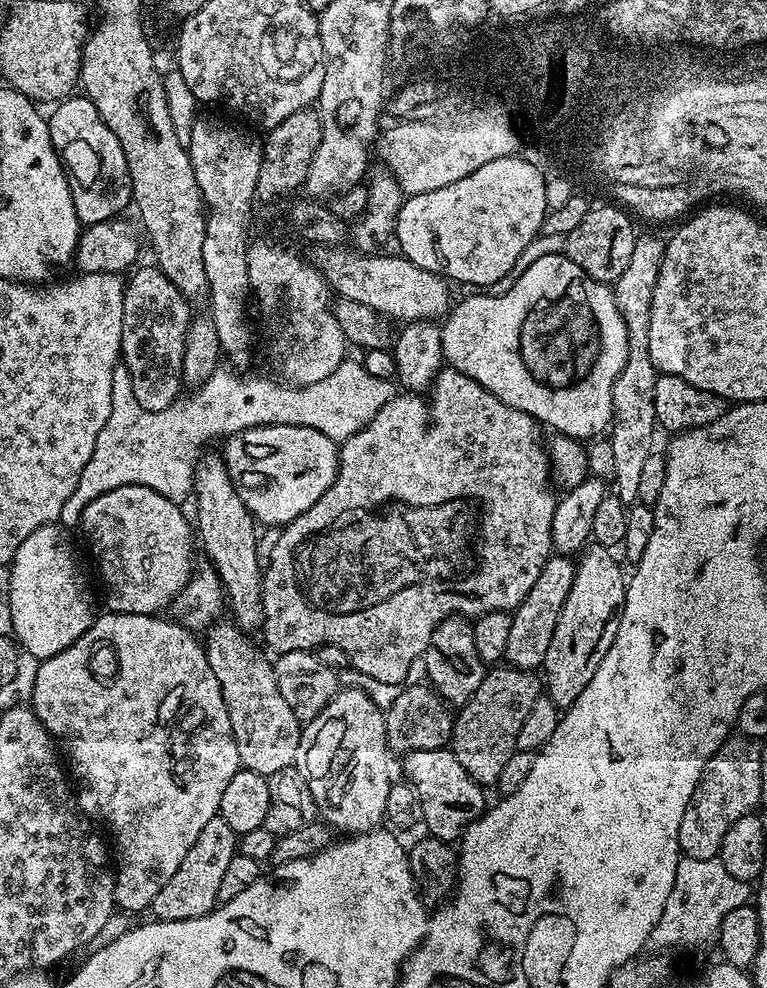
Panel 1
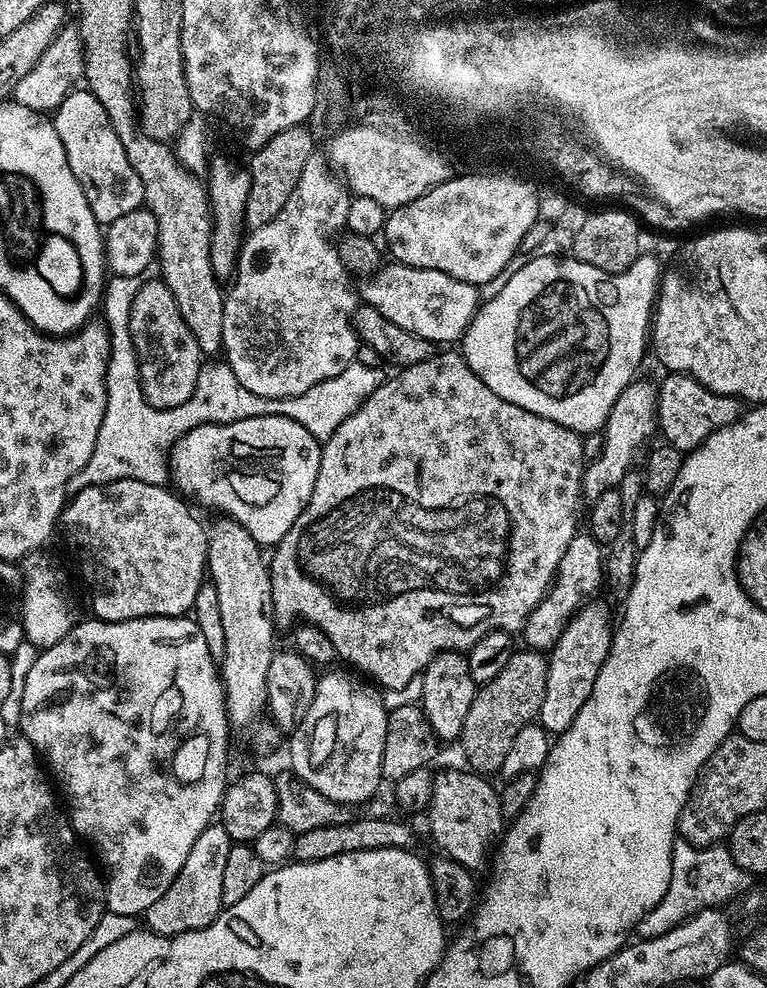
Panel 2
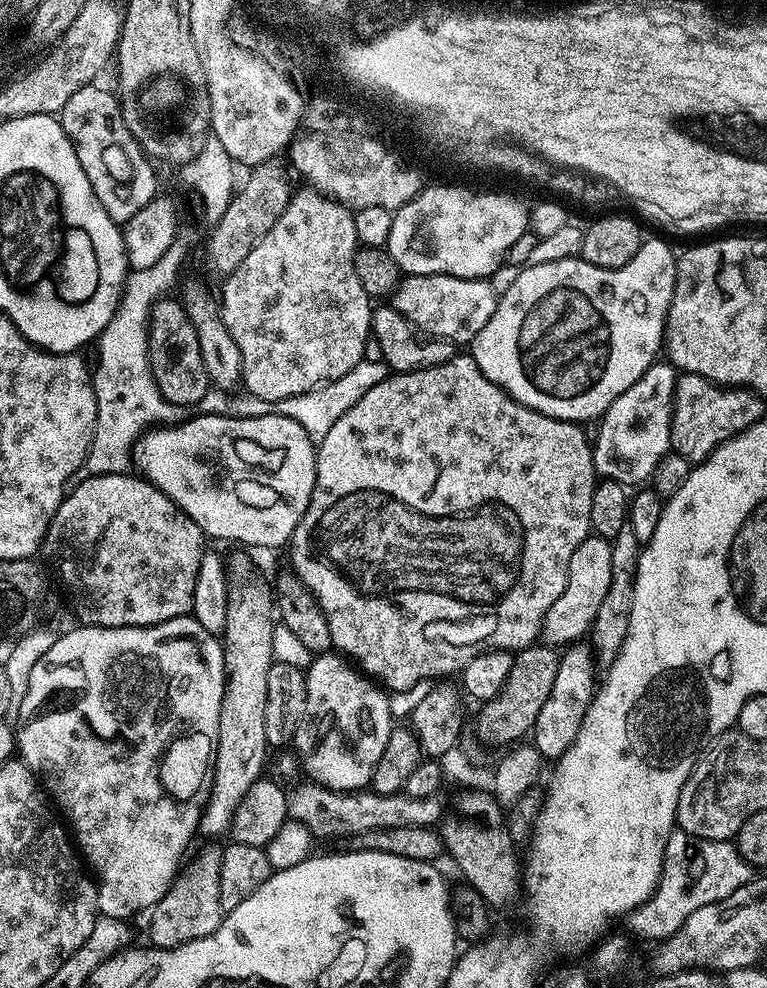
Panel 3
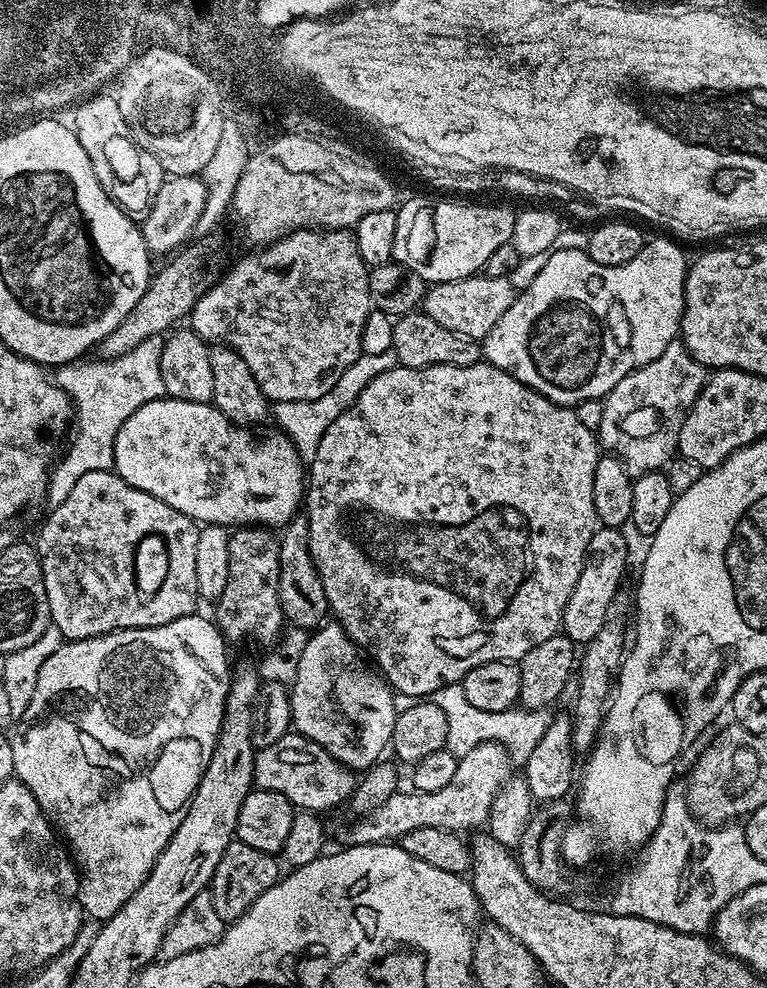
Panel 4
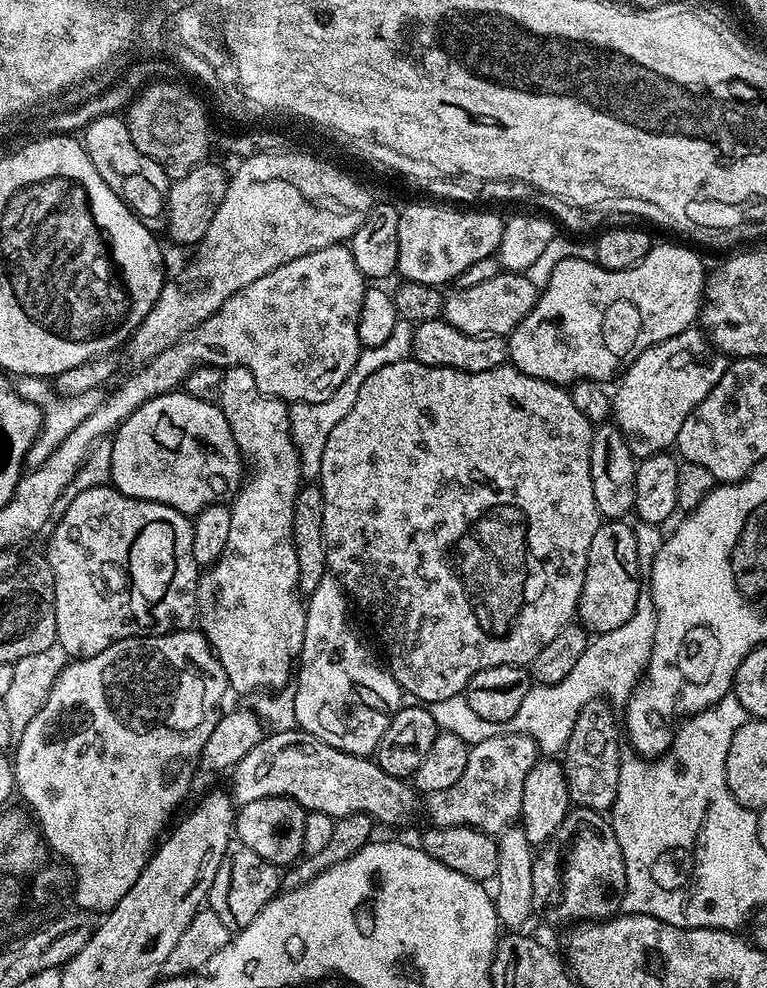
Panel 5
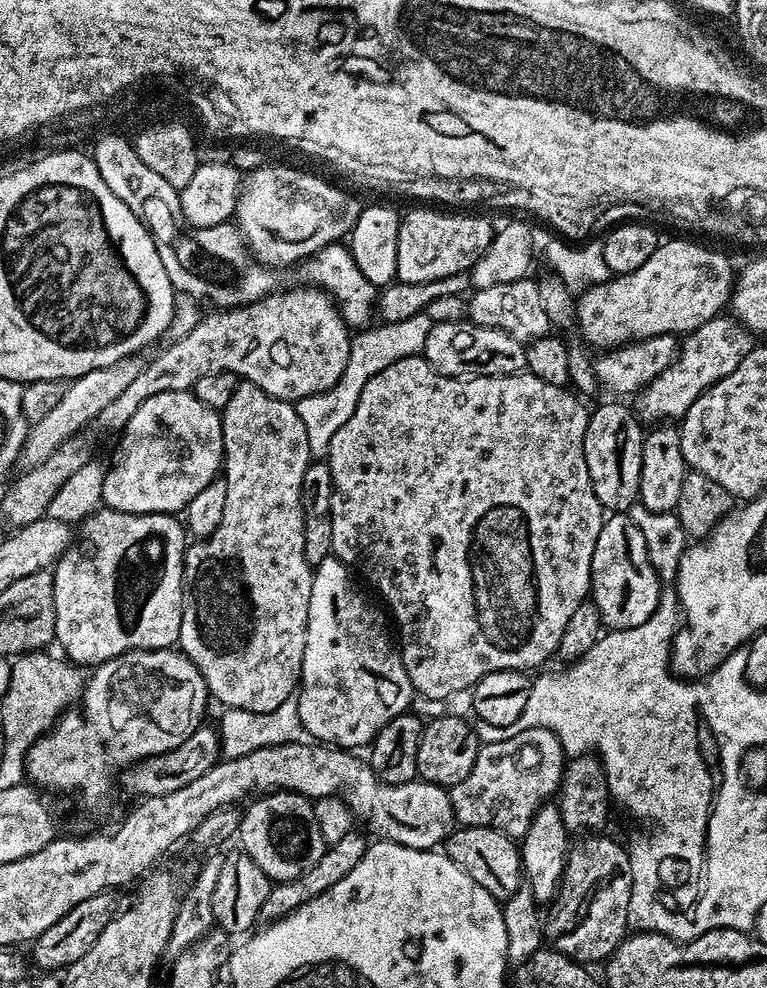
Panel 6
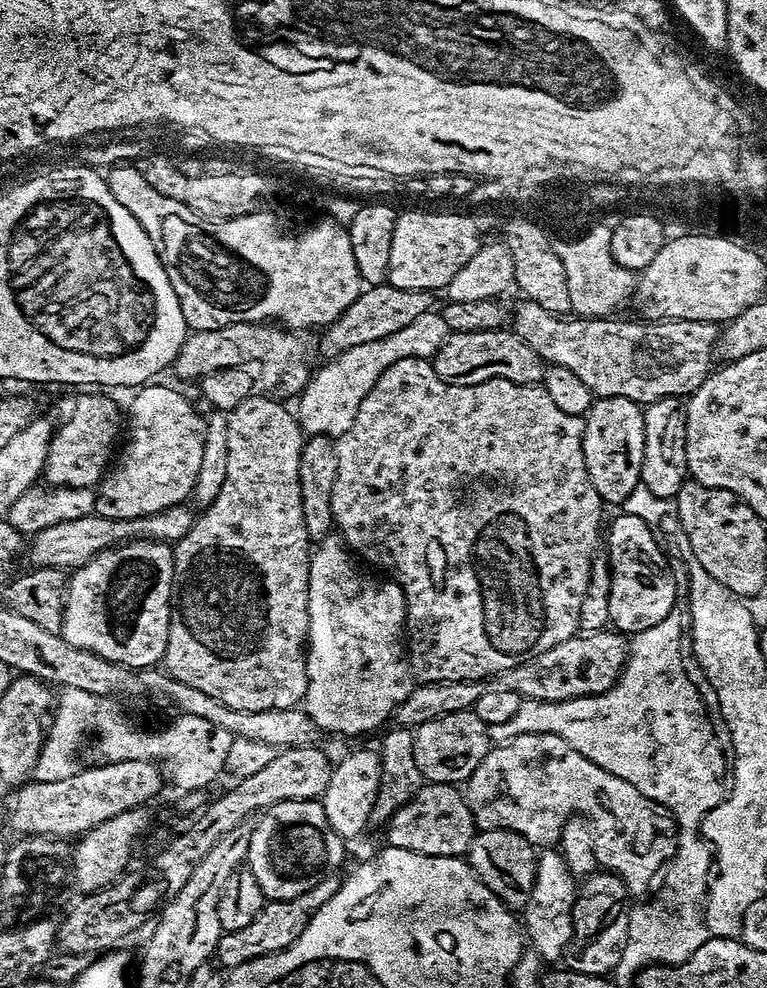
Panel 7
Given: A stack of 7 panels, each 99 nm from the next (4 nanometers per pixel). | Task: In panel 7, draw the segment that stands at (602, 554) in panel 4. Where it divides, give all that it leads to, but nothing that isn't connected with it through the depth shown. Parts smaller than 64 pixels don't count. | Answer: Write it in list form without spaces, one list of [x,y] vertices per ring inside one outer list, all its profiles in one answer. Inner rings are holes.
[[[627,514],[619,515],[614,517],[612,525],[609,528],[607,525],[606,528],[606,540],[608,536],[608,553],[606,553],[606,559],[608,561],[608,569],[612,574],[610,578],[610,624],[615,631],[621,634],[635,634],[642,630],[650,630],[650,626],[658,626],[658,622],[662,622],[662,618],[666,618],[666,614],[670,614],[670,610],[676,601],[676,583],[672,577],[672,568],[668,564],[668,557],[665,556],[664,551],[657,544],[654,534],[650,530],[650,526],[646,526],[646,522],[642,522],[642,518],[634,518]]]

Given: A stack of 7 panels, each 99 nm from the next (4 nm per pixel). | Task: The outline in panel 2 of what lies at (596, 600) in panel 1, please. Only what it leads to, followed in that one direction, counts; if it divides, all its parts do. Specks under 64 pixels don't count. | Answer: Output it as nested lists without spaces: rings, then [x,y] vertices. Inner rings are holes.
[[[597,602],[585,603],[583,608],[572,615],[572,621],[562,630],[562,638],[547,653],[548,673],[546,674],[546,698],[542,698],[538,723],[545,732],[559,734],[566,731],[572,725],[574,718],[578,718],[578,710],[590,698],[590,690],[594,690],[594,678],[598,678],[598,670],[602,670],[602,662],[606,662],[608,651],[612,645],[614,635],[614,616],[604,604]]]

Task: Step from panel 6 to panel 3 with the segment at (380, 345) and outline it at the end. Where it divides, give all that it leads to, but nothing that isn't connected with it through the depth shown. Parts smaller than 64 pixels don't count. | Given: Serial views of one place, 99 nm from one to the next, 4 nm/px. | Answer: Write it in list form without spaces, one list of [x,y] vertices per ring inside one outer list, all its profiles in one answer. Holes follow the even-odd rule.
[[[363,359],[357,362],[354,370],[342,374],[342,378],[327,381],[320,387],[314,388],[306,394],[298,394],[294,398],[263,400],[251,394],[240,396],[241,394],[210,390],[200,400],[198,408],[201,413],[214,416],[237,416],[238,418],[281,416],[282,418],[292,418],[294,422],[298,422],[298,426],[302,426],[302,430],[306,430],[306,434],[313,444],[318,446],[322,442],[322,438],[326,438],[330,426],[334,426],[334,422],[338,422],[338,418],[342,418],[342,414],[346,414],[346,410],[350,410],[350,406],[354,406],[354,402],[358,402],[358,398],[363,398],[373,386],[378,386],[378,382],[382,382],[389,374],[390,369],[383,360],[370,362]]]

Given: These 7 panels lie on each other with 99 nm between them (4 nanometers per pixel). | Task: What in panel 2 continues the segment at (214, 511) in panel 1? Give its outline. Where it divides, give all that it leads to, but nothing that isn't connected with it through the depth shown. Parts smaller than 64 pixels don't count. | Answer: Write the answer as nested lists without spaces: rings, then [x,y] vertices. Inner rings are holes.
[[[216,518],[213,522],[212,528],[207,529],[208,533],[208,567],[206,569],[207,579],[218,590],[218,614],[222,614],[222,638],[224,639],[224,655],[219,657],[218,660],[218,675],[224,686],[224,708],[228,711],[228,723],[233,729],[244,728],[260,711],[264,712],[268,698],[267,698],[267,674],[269,673],[269,667],[271,658],[274,655],[274,647],[272,643],[276,640],[278,635],[278,629],[276,621],[272,619],[274,614],[274,602],[272,601],[272,574],[270,571],[269,561],[266,556],[263,556],[261,545],[257,544],[256,539],[250,534],[250,530],[246,530],[244,526],[239,524],[238,521],[231,518]]]

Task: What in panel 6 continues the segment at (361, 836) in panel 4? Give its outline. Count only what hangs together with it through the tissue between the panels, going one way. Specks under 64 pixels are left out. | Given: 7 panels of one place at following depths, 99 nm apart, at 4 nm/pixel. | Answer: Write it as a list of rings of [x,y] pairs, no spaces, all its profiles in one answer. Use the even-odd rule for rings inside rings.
[[[524,728],[518,734],[514,734],[514,738],[484,744],[478,750],[478,758],[474,758],[470,774],[466,774],[462,782],[451,785],[448,792],[455,823],[469,828],[493,828],[507,836],[523,838],[541,804],[551,797],[548,796],[551,792],[553,795],[559,789],[560,780],[564,777],[565,763],[564,747],[560,745],[558,737],[545,728]]]

